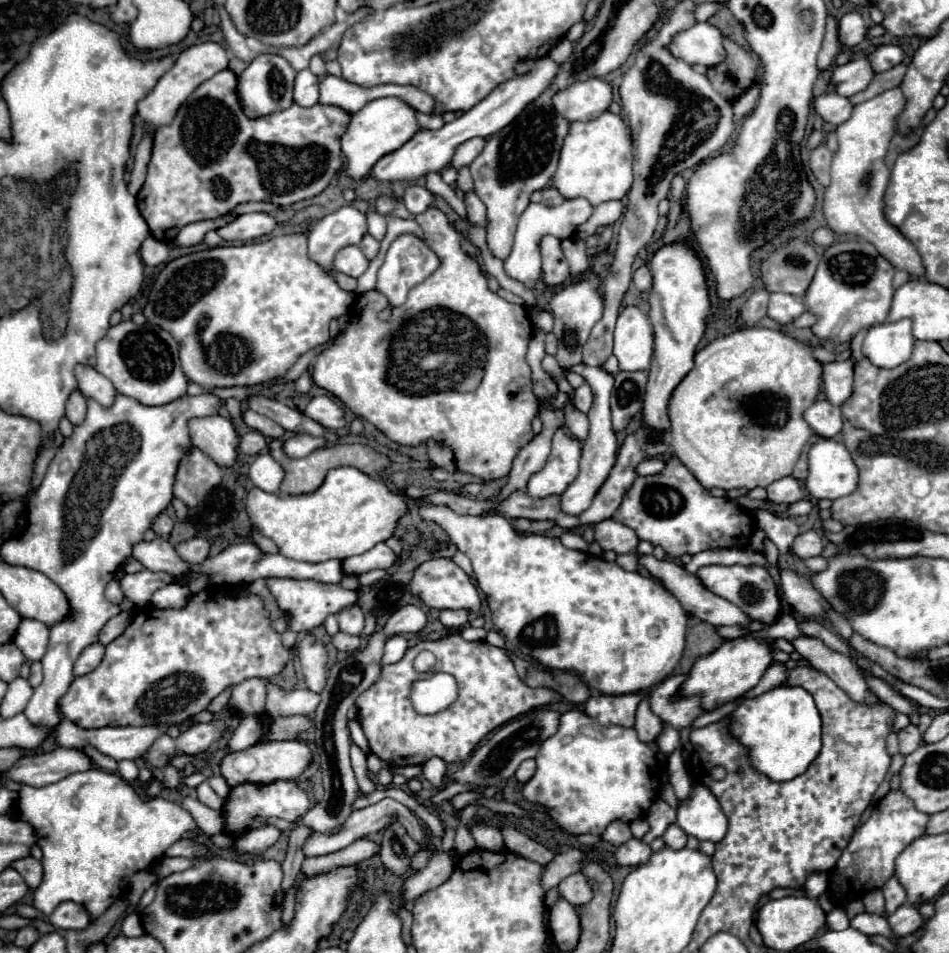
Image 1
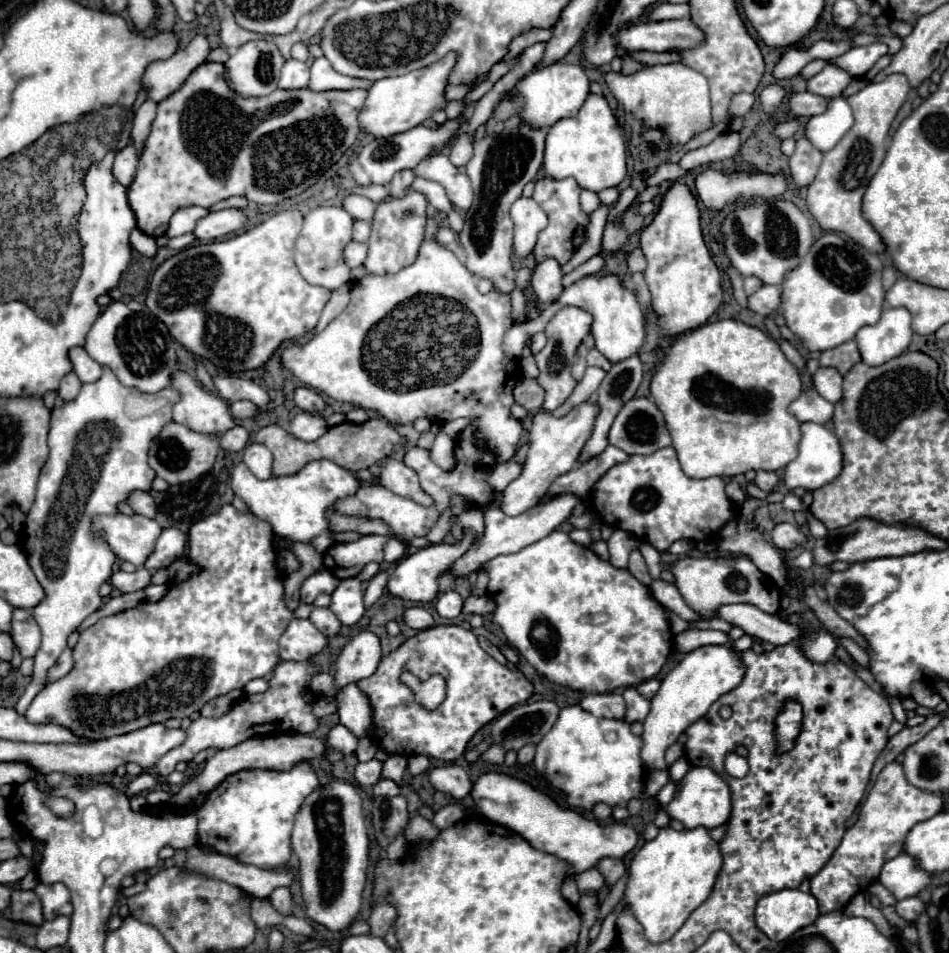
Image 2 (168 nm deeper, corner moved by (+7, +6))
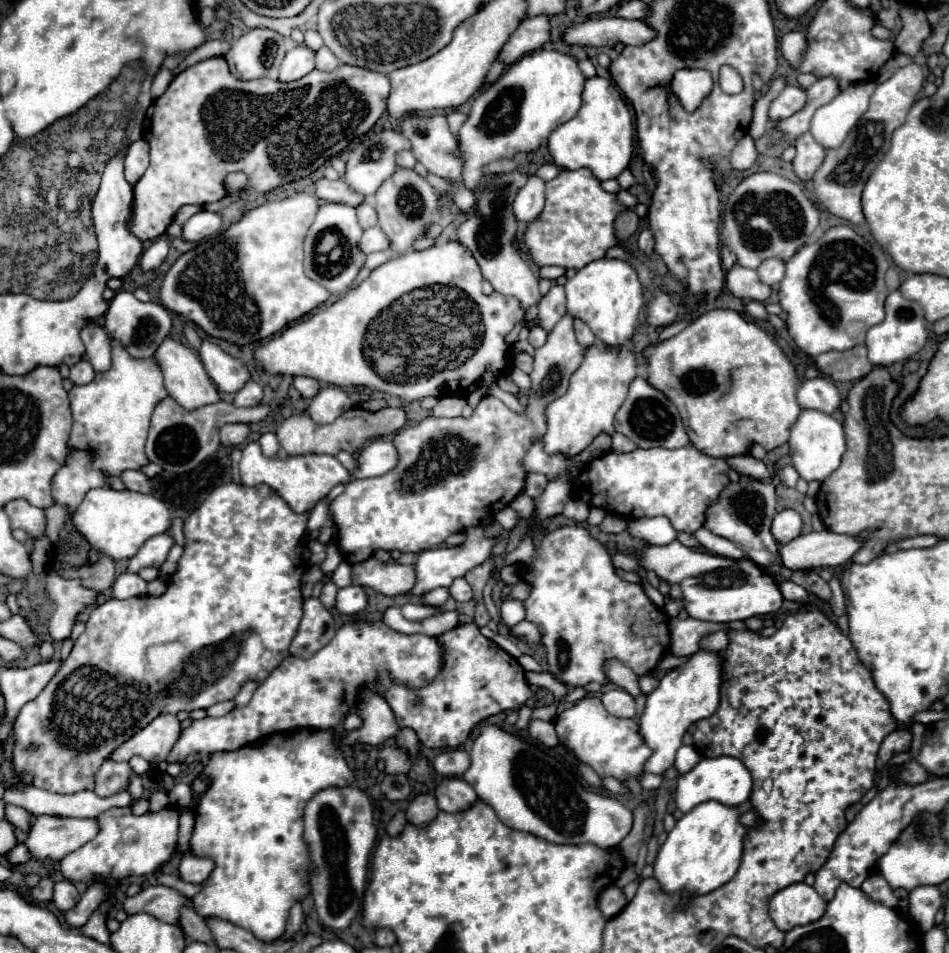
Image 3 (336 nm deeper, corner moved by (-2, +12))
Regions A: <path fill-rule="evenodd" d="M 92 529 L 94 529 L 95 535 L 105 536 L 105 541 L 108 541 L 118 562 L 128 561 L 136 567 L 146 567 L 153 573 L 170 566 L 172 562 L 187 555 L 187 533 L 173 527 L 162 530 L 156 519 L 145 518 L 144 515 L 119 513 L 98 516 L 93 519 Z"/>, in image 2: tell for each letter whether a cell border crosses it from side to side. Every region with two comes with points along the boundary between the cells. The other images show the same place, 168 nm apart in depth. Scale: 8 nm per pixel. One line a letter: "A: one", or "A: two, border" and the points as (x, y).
A: two, border (162, 530), (155, 540), (152, 551), (143, 566)

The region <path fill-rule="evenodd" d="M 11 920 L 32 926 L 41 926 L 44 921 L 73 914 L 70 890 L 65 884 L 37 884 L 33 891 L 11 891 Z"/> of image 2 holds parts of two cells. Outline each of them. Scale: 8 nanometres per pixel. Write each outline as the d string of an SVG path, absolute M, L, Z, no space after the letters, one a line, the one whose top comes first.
M37 884L33 891L40 897L43 920L50 921L60 916L71 917L73 914L70 890L65 884Z
M30 890L11 891L11 920L14 922L24 922L32 926L41 926L43 920L43 906L40 897Z

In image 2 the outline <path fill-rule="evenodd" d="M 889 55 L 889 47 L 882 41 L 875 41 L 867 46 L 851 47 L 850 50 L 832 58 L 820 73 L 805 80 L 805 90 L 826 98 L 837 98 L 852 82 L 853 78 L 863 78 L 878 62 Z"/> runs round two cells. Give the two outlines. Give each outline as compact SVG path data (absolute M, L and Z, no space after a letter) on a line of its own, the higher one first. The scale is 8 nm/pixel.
M875 41L867 46L851 47L842 56L832 58L829 63L843 68L853 78L863 78L878 59L885 55L889 55L889 47L882 41Z
M829 63L820 73L805 80L805 84L808 84L805 86L805 90L833 99L840 97L852 80L853 76L846 70Z

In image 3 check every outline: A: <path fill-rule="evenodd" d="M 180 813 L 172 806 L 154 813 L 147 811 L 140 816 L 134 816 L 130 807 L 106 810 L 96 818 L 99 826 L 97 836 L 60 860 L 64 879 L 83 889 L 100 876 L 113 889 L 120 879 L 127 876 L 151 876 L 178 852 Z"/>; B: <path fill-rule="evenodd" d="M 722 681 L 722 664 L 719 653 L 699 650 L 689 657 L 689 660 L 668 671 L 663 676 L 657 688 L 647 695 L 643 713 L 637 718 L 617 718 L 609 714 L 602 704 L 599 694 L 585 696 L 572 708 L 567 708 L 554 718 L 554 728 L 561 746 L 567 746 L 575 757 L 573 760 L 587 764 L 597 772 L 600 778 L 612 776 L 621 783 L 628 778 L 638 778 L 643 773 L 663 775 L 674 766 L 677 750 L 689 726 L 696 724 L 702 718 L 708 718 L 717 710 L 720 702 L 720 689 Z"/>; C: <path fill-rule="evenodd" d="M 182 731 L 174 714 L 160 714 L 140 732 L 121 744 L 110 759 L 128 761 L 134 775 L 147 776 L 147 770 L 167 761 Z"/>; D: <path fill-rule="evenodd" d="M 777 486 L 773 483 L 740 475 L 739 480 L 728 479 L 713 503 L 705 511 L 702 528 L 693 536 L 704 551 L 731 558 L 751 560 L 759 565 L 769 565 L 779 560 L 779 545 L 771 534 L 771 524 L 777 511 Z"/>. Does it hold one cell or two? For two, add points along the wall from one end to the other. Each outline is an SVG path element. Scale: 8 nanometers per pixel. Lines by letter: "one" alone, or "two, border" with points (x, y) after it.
A: one
B: two, border (637, 718), (640, 737), (651, 750), (648, 758), (642, 764), (643, 772)
C: two, border (128, 761), (133, 755), (140, 755), (152, 766)
D: two, border (703, 527), (739, 546), (749, 558)

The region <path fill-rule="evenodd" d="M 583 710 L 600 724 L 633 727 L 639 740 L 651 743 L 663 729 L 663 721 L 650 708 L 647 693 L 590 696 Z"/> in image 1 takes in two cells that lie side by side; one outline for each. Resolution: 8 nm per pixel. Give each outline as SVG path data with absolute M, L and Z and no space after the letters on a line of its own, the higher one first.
M642 693L590 696L583 710L600 724L631 728L635 723L638 704L644 698Z
M647 693L638 704L635 723L632 727L637 731L639 740L646 743L656 740L657 735L663 729L663 721L651 711Z

